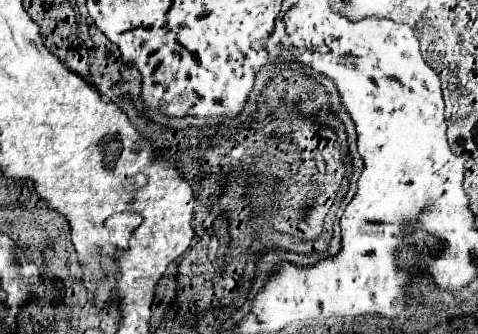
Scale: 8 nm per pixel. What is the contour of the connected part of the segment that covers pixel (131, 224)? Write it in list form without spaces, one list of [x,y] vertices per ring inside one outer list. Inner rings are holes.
[[[133,212],[115,214],[115,216],[109,220],[109,226],[111,226],[111,244],[125,248],[125,246],[127,246],[127,240],[129,240],[129,234],[131,234],[139,224],[141,224],[141,216],[139,216],[139,214],[133,214]]]

